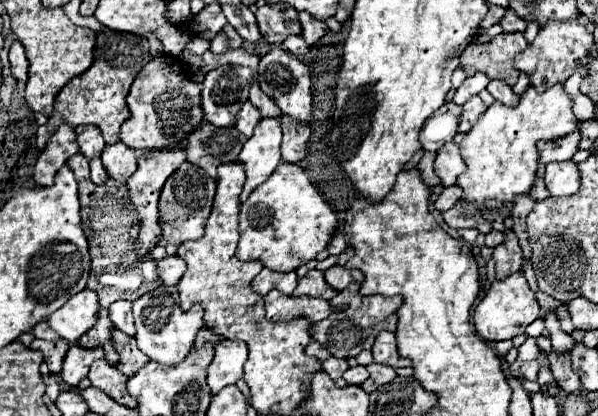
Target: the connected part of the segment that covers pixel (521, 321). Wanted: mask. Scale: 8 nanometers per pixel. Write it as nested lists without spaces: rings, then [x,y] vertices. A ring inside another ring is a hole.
[[[521,270],[509,274],[503,280],[495,280],[489,292],[483,296],[483,300],[477,304],[473,312],[473,320],[475,320],[475,328],[479,336],[491,342],[511,340],[517,334],[525,334],[525,328],[539,316],[541,316],[539,302],[535,298],[535,292],[529,288],[525,274]]]

